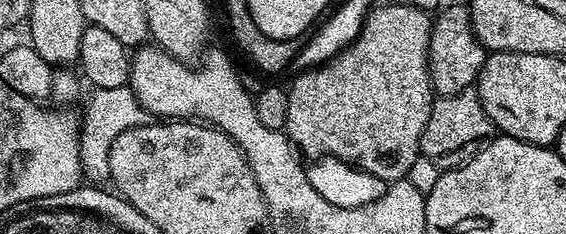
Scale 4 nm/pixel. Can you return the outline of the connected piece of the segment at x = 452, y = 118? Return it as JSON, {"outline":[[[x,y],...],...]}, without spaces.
{"outline":[[[466,88],[460,94],[435,99],[432,114],[428,114],[428,126],[424,126],[424,134],[420,138],[421,155],[427,156],[440,170],[459,168],[495,135],[494,123],[488,118],[482,99],[474,88]]]}

